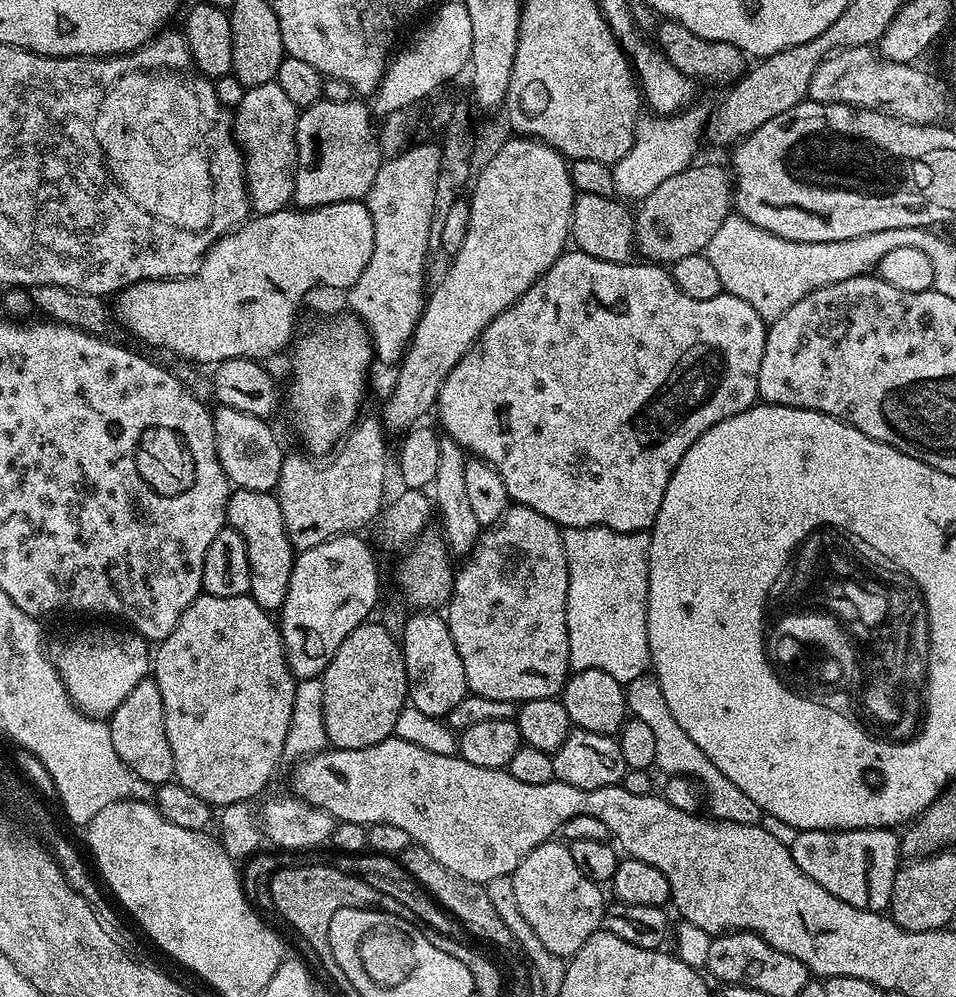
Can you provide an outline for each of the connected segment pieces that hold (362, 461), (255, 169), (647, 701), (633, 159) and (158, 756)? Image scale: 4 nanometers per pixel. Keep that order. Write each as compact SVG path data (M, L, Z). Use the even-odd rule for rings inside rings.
M357 423L347 439L343 441L344 452L337 451L331 457L333 460L325 468L315 468L307 460L309 459L307 455L304 455L305 457L285 455L280 471L280 481L275 486L274 495L282 510L282 522L286 526L288 541L291 542L293 549L313 548L322 542L333 540L336 536L359 533L364 530L360 528L366 527L371 520L373 523L379 517L386 504L386 495L384 496L384 436L386 437L386 432L379 423L376 424Z
M278 83L263 84L247 89L242 102L234 109L232 134L244 158L244 182L248 185L248 199L253 213L282 212L293 203L296 185L296 117L298 106Z
M655 675L639 676L626 685L626 708L635 719L646 722L646 726L650 726L650 731L654 734L655 767L661 768L668 776L686 776L703 791L705 788L708 791L707 811L715 819L739 824L760 823L762 815L760 808L754 806L754 801L746 794L742 794L742 790L738 790L738 786L734 786L734 782L730 782L730 778L726 778L726 774L722 774L722 770L718 770L718 766L714 766L714 762L710 762L710 758L702 754L694 738L690 738L690 734L686 734L682 726L678 726L674 714L670 714L670 706L666 706L662 686L657 682Z
M684 110L671 115L648 114L637 120L636 137L626 158L622 158L612 168L617 197L628 202L645 200L647 196L654 194L657 186L666 182L666 178L692 167L697 159L696 147L706 128L706 116L690 111Z
M146 678L138 682L138 686L126 694L126 698L113 710L108 729L114 738L114 750L118 750L118 758L122 758L124 765L138 774L138 778L150 786L159 786L175 777L174 754L170 754L170 738L166 738L162 694L155 679Z

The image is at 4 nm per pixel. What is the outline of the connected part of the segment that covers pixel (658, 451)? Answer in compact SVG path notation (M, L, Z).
M579 250L565 251L559 256L509 308L494 318L482 330L480 339L469 352L450 370L442 382L440 396L436 399L435 411L440 412L439 427L445 428L447 439L459 444L465 453L484 460L496 469L506 482L509 501L519 507L538 510L561 529L589 528L602 525L619 532L648 532L656 521L662 506L662 494L666 494L668 480L674 474L682 454L698 442L698 438L710 426L722 422L739 412L745 412L757 403L758 370L762 366L762 350L766 322L742 298L721 294L714 298L699 300L682 294L672 281L671 271L655 262L625 262L615 264L594 258Z

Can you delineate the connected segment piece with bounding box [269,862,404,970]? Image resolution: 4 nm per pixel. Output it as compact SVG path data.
M301 862L295 864L293 868L280 868L272 876L269 888L275 911L288 923L289 929L299 930L304 933L304 936L307 936L307 940L312 941L312 945L307 948L307 951L320 959L321 967L324 970L338 966L338 962L332 960L330 938L328 937L330 918L334 918L334 914L338 914L338 910L375 908L378 912L397 914L404 912L402 902L394 902L394 898L374 890L374 886L366 886L366 882L362 882L362 878L346 874L342 870L332 867L328 862L324 862L324 864Z

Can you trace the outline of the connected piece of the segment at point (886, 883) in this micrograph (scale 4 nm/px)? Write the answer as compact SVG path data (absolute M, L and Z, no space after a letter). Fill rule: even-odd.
M855 828L845 832L827 832L826 830L797 831L790 840L792 857L798 862L798 870L806 878L814 878L822 890L830 890L834 898L850 902L855 908L868 908L872 912L883 913L891 905L894 878L902 864L900 855L900 836L890 828Z

